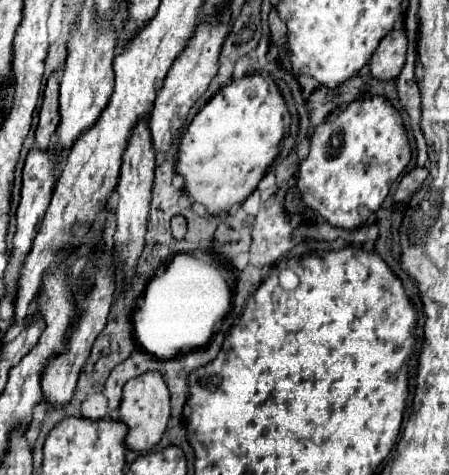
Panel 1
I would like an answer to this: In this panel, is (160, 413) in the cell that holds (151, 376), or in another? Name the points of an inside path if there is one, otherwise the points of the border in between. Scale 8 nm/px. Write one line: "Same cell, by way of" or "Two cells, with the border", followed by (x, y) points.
Same cell, by way of (153, 399)

